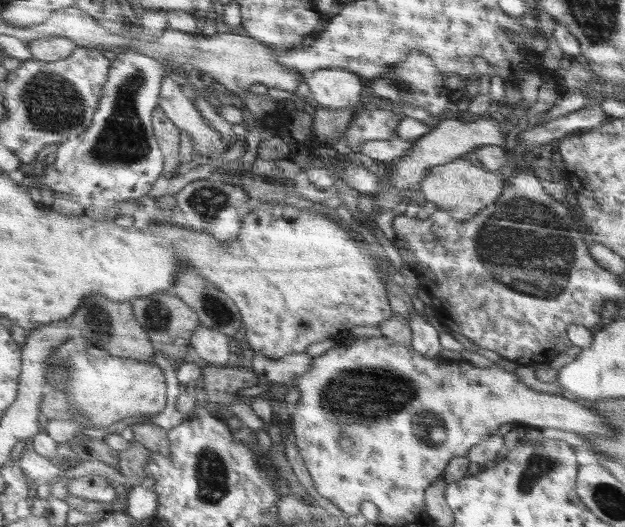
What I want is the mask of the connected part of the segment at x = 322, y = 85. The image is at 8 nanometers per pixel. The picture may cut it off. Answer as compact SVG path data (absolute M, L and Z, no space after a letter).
M325 67L312 71L306 75L306 83L316 106L333 109L358 105L360 93L364 89L359 75L342 67Z

